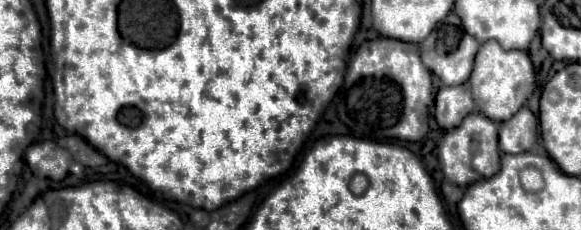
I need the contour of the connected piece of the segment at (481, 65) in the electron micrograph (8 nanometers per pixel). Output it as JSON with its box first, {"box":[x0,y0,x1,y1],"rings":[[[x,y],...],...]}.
{"box":[469,41,535,121],"rings":[[[487,41],[481,45],[475,57],[475,69],[469,79],[473,99],[479,111],[491,121],[507,121],[513,117],[529,99],[535,87],[535,71],[527,51],[505,51],[497,41]]]}

